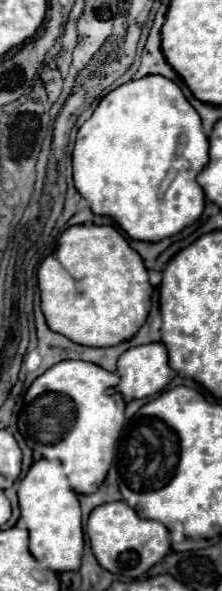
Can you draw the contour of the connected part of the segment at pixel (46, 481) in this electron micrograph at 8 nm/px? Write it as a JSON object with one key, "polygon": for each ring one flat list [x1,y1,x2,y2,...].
{"polygon":[[38,459,20,481,18,487,22,521,30,533,30,553,56,573,76,571,84,553,84,531,78,495,68,485,68,477,62,471,60,461]]}

